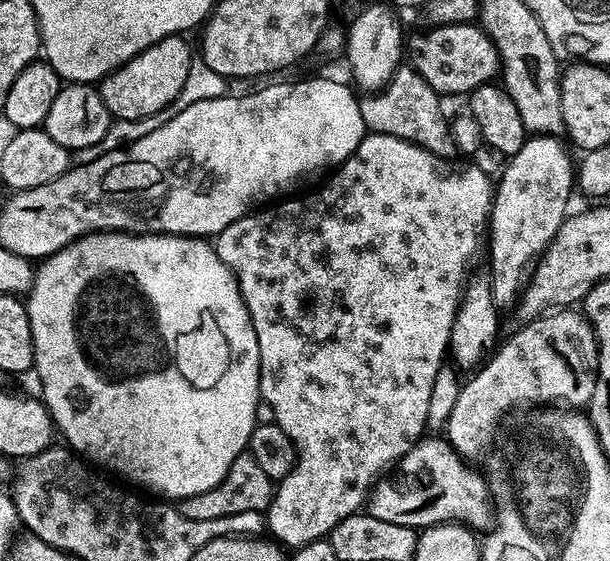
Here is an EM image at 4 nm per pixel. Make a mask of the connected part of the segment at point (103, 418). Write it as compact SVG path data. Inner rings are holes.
M99 231L95 234L82 235L74 242L62 247L56 253L46 256L37 264L34 273L34 284L32 289L25 296L26 312L28 313L28 325L32 329L32 345L34 346L34 366L33 370L38 371L38 379L42 382L42 392L40 398L50 411L50 418L54 421L57 434L63 435L65 446L77 453L83 460L97 465L99 468L107 467L110 471L115 471L118 475L123 475L130 483L139 483L142 487L147 487L150 491L159 491L161 498L166 501L181 501L188 497L196 497L196 493L208 493L224 481L228 469L232 469L232 461L240 457L250 446L250 435L256 426L256 409L260 400L258 382L260 381L260 349L256 341L254 326L250 320L248 309L242 300L242 294L238 288L238 282L233 273L220 261L220 257L214 252L213 246L205 238L191 237L188 235L127 235L117 231Z

